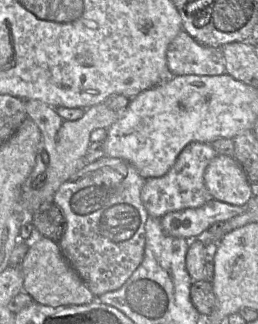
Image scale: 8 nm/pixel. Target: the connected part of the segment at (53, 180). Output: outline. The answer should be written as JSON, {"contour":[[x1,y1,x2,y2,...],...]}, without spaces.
{"contour":[[23,100,27,117,37,125,42,136,41,146,49,155,49,164,46,169,47,179,40,189,32,189,20,194,20,223,31,222,32,215,44,204,50,204,59,187,73,176,82,167,84,155,90,142,93,130,108,129,118,119,122,112,109,109,105,103,97,104,85,109,84,115,75,121,68,121,60,117,54,108,38,100]]}

